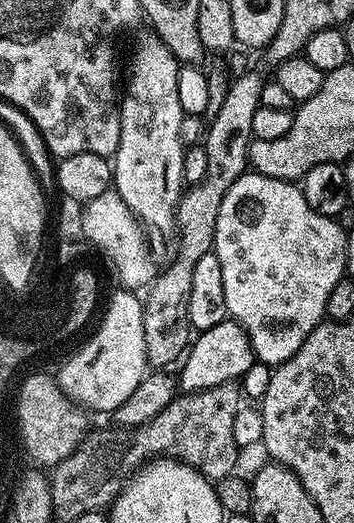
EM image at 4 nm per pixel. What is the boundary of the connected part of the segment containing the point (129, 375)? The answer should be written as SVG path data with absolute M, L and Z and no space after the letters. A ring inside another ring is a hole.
M125 288L110 298L98 331L56 371L59 388L75 407L83 411L116 411L148 373L143 299Z

